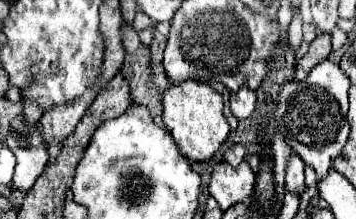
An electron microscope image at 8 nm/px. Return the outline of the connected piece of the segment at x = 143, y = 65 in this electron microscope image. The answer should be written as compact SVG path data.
M122 22L122 42L126 48L126 58L120 68L122 78L130 86L132 104L142 104L148 108L150 116L162 114L162 96L156 88L150 84L152 68L150 68L150 48L144 46L132 26Z

